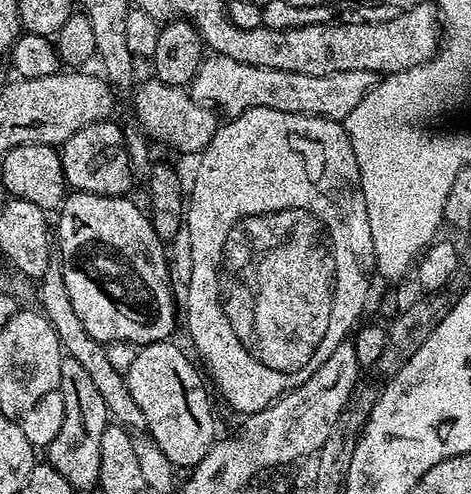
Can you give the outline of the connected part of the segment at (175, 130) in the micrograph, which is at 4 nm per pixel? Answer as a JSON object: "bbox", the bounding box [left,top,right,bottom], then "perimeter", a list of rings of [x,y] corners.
{"bbox":[136,80,218,155],"perimeter":[[[159,80],[144,82],[136,90],[136,118],[149,139],[161,138],[168,146],[184,154],[199,155],[210,144],[218,129],[218,114],[213,107],[196,101],[183,86],[171,86]]]}

